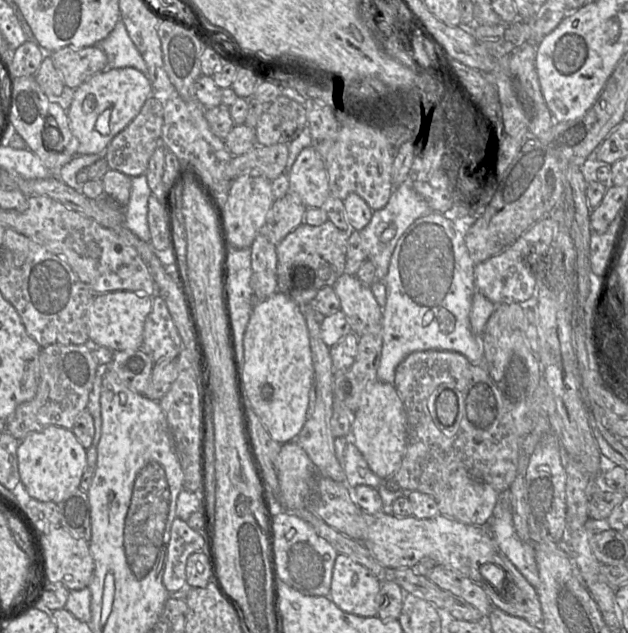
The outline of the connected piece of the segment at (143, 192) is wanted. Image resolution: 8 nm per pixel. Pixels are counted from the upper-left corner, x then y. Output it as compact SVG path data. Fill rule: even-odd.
M145 174L131 177L130 197L126 207L122 208L123 225L144 242L150 241L147 212L151 194Z

